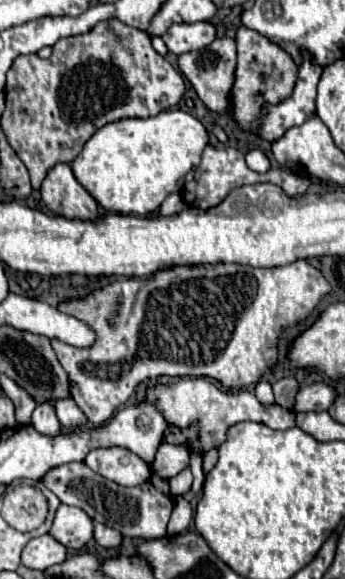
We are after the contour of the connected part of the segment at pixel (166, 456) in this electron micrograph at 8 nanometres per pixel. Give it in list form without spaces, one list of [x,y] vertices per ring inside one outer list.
[[[161,444],[157,450],[157,456],[153,460],[153,472],[161,478],[173,478],[189,464],[189,450],[185,446],[171,446]]]

